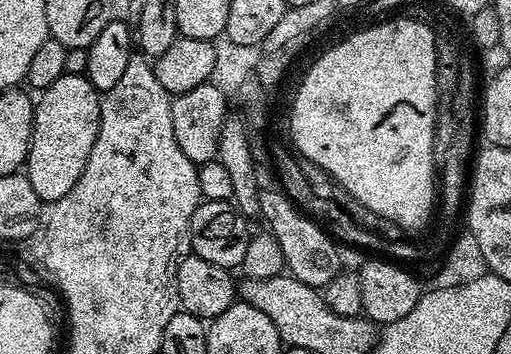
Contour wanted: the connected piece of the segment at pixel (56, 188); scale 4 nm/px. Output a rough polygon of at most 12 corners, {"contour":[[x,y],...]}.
{"contour":[[87,75],[39,92],[26,176],[41,204],[82,177],[101,92]]}

